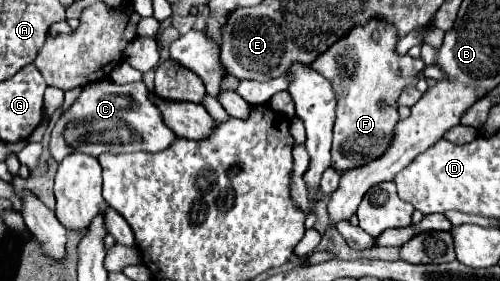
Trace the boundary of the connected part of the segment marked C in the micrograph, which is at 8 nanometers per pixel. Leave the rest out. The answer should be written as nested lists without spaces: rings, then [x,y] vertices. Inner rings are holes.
[[[111,81],[89,83],[77,97],[77,101],[57,119],[49,151],[57,163],[71,153],[85,153],[99,157],[101,153],[159,153],[171,147],[177,135],[165,125],[161,111],[151,101],[143,81],[117,85]]]

